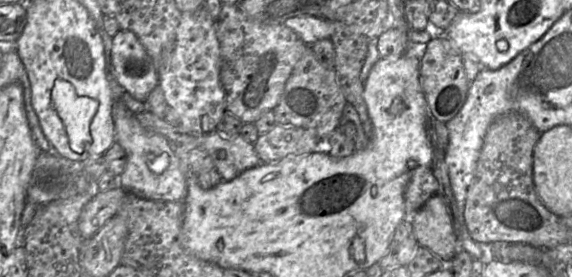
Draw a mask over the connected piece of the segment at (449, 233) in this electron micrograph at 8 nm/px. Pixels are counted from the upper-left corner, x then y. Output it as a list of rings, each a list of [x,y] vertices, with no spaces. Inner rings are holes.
[[[436,193],[410,218],[420,246],[441,260],[452,261],[457,255],[457,233],[453,219],[441,196]]]

